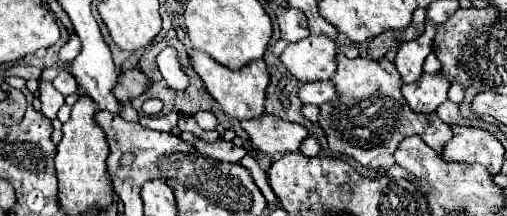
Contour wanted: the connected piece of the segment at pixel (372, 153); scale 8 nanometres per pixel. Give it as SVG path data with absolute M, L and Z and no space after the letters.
M340 54L338 68L332 78L338 88L338 96L332 102L320 106L320 126L326 132L328 144L332 150L352 156L366 168L380 170L394 166L394 150L402 138L408 134L418 134L422 140L442 152L448 138L452 138L452 130L446 122L438 118L436 112L416 114L408 108L402 92L400 92L400 74L394 62L380 58L346 58Z

